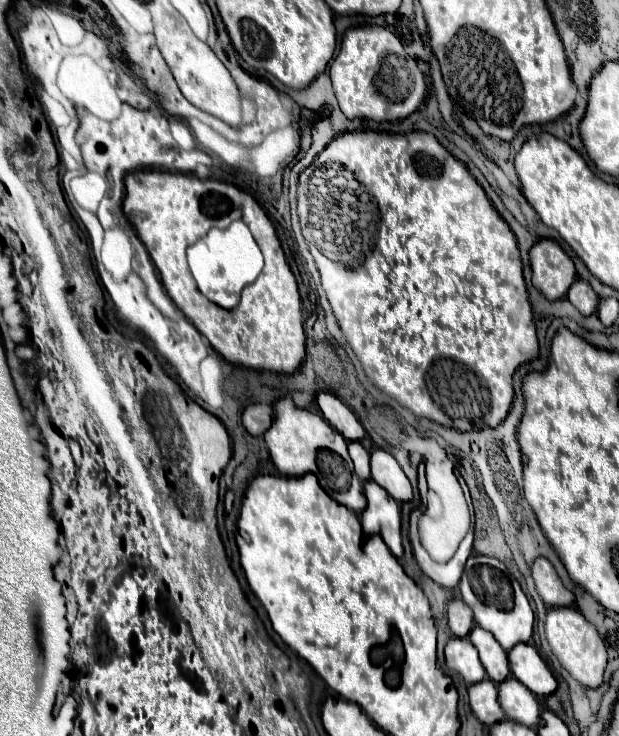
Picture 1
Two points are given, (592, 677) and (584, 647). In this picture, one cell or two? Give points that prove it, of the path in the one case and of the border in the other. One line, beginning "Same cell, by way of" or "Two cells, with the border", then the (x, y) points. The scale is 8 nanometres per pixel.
Same cell, by way of (588, 662)

